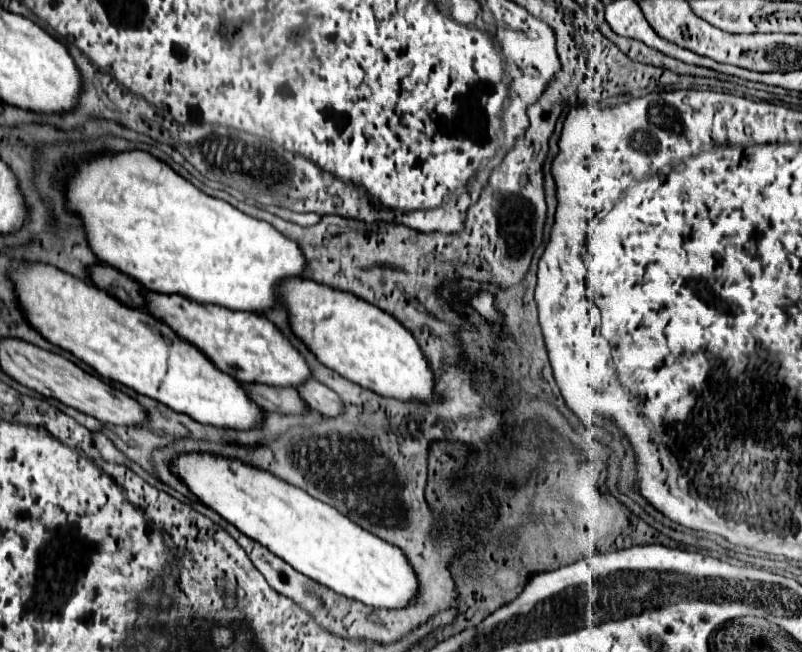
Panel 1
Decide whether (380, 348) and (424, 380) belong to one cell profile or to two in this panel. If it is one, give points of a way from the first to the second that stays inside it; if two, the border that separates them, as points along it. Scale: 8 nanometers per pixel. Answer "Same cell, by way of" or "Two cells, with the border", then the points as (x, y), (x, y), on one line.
Same cell, by way of (418, 380)

